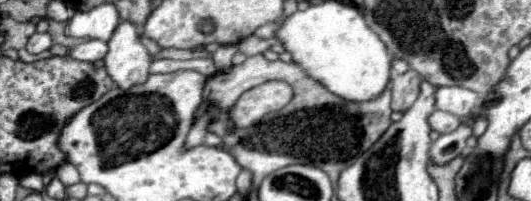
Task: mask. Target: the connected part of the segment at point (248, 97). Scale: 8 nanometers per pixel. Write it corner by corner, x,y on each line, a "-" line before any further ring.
283,80
263,82
239,96
235,106
231,108
231,118
239,128
253,126
265,114
277,112
289,104
293,98
293,90

